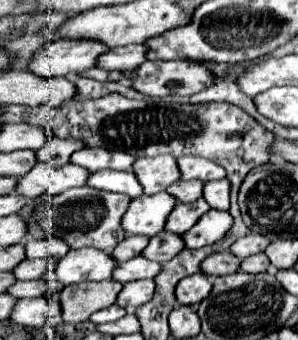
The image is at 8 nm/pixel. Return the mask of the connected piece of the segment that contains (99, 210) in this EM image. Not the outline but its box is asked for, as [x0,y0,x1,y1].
[19,187,129,251]

